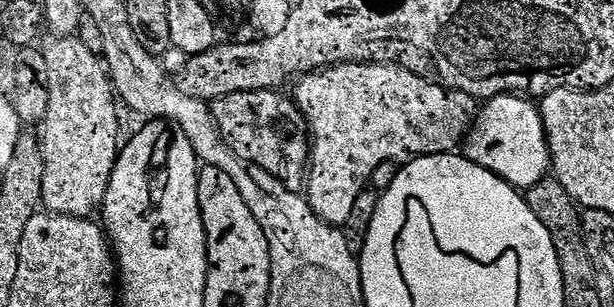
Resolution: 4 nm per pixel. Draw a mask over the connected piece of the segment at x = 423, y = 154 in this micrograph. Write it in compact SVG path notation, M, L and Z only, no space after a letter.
M341 62L337 66L328 66L314 72L304 73L294 83L294 86L295 94L293 93L293 101L298 106L300 112L303 113L304 118L306 118L307 129L311 136L311 160L305 183L305 197L317 217L325 220L330 226L340 228L346 227L349 216L353 212L353 203L356 202L357 196L361 196L363 190L368 189L373 172L377 172L380 164L385 164L386 162L406 164L422 158L426 159L429 156L458 151L462 147L467 137L467 131L470 130L471 123L474 122L480 108L480 103L476 99L470 98L465 92L448 90L446 86L438 86L435 82L425 80L421 75L415 74L412 70L385 62Z

